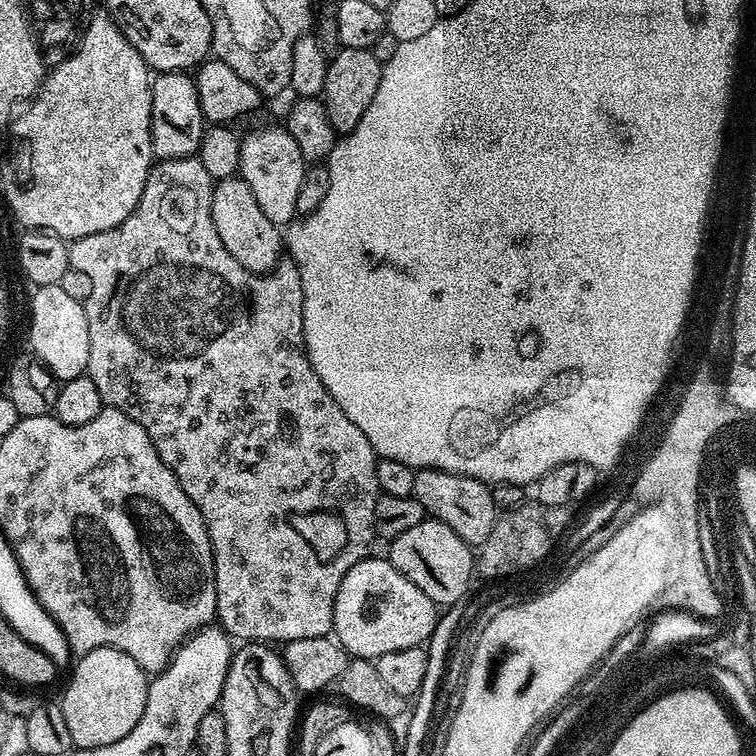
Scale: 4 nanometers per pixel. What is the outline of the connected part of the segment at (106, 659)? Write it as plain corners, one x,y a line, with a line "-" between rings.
95,648
77,660
80,661
62,699
70,738
77,749
110,746
138,726
138,718
142,718
142,710
146,710
149,677
134,658
117,648

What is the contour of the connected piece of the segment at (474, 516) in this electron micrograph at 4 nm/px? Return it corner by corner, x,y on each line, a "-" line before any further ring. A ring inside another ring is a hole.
426,468
416,473
414,495
431,519
450,526
450,530
454,530
454,534
458,534
458,538
462,538
468,545
479,546
486,542
486,538
490,538
490,530
494,530
498,511
492,497
492,488
483,480

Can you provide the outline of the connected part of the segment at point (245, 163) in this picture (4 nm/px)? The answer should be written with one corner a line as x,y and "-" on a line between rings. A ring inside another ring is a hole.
287,127
260,128
240,141
240,179
250,186
262,214
277,226
288,226
297,219
298,190
304,181
306,161
298,150
298,142
288,133
-
285,224
285,225
284,225

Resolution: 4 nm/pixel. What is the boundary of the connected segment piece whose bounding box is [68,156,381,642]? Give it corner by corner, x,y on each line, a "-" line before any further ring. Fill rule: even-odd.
173,156
171,160
161,160
148,173
148,181
142,190
142,198
128,217
126,217
118,226
110,230
102,230
98,234
86,234
82,238
71,241
68,249
68,262
73,269
76,268
82,275
88,279
88,300
83,301
84,313
88,319
88,329
90,330
90,358
88,359
88,371
86,375
92,379
94,386
98,386
98,394
110,408
121,408
126,413
133,411
132,404
136,404
134,409
135,415
141,424
147,428
148,433
152,435
152,441
156,444
160,457
166,466
178,478
180,485
204,518
204,524
208,527
208,537
212,542
212,555
216,557
216,620
219,627
227,632
229,637
235,638
240,642
276,642
280,640
287,642
298,639
318,638
319,636
327,637
333,631
332,619
334,618
334,602
338,594
338,586
342,586
342,578
351,570
359,560
367,560
373,555
372,543
377,543
376,519
374,518
374,506
376,497
381,495
380,483
376,477
376,466
378,457
375,450
370,446
366,434
346,418
342,406
334,402
334,398
326,390
326,386
318,378
314,366
308,357
308,349
304,346
304,295
302,294
302,282
300,281
300,271
296,269
296,262
291,258
284,258
277,263
275,269
267,274
257,274
246,270
238,261
222,246
218,238
218,230
214,230
211,219
206,207
205,197
200,197
192,188
207,189
210,184
210,177
202,166
202,162
196,156

